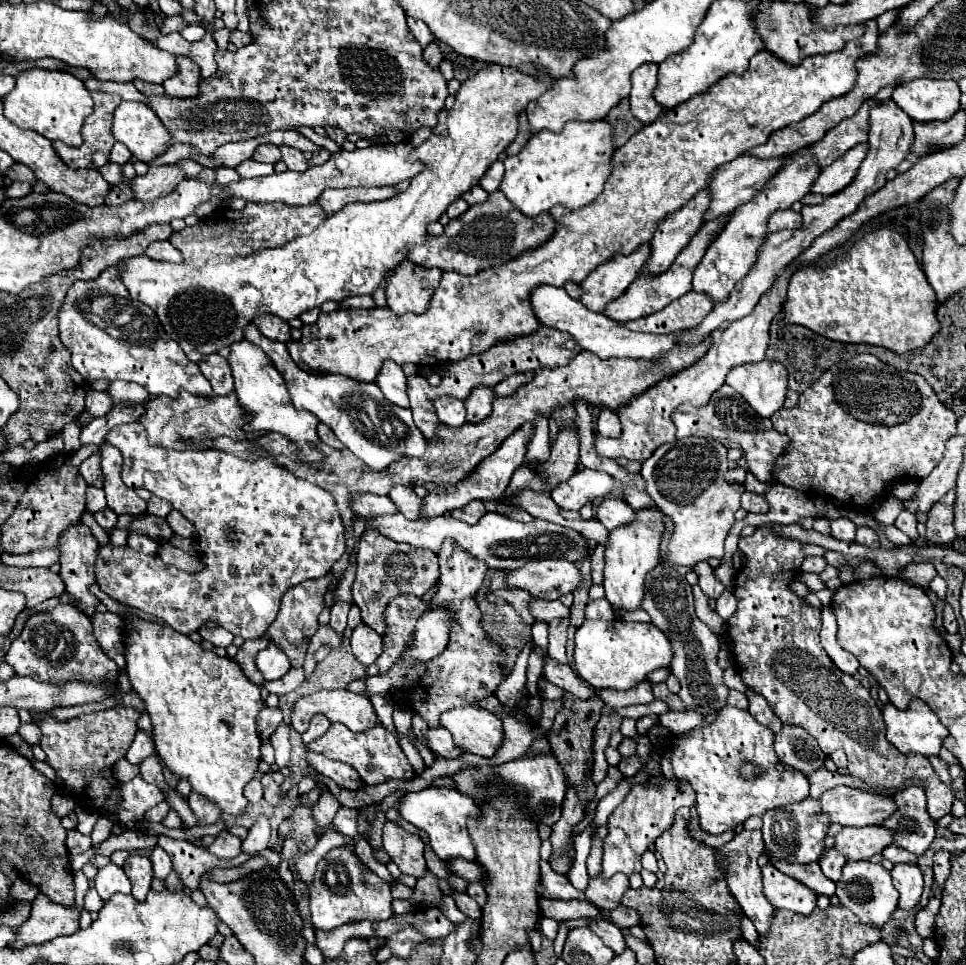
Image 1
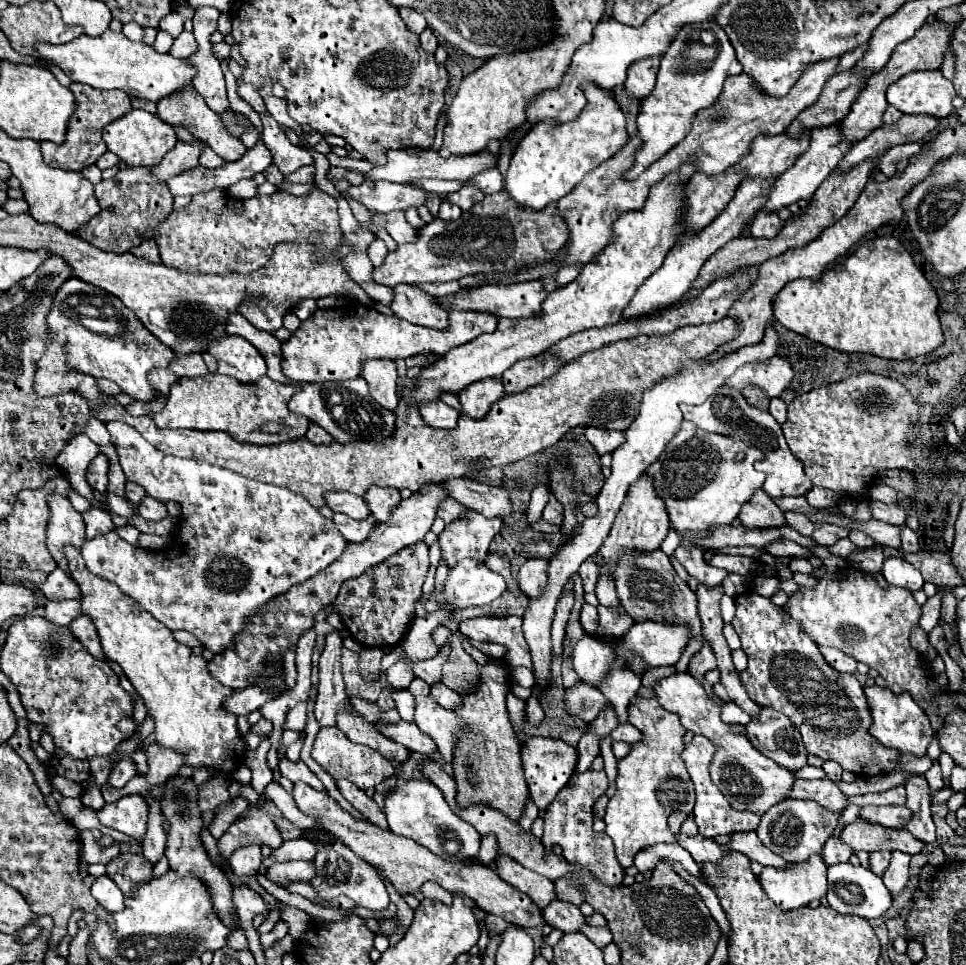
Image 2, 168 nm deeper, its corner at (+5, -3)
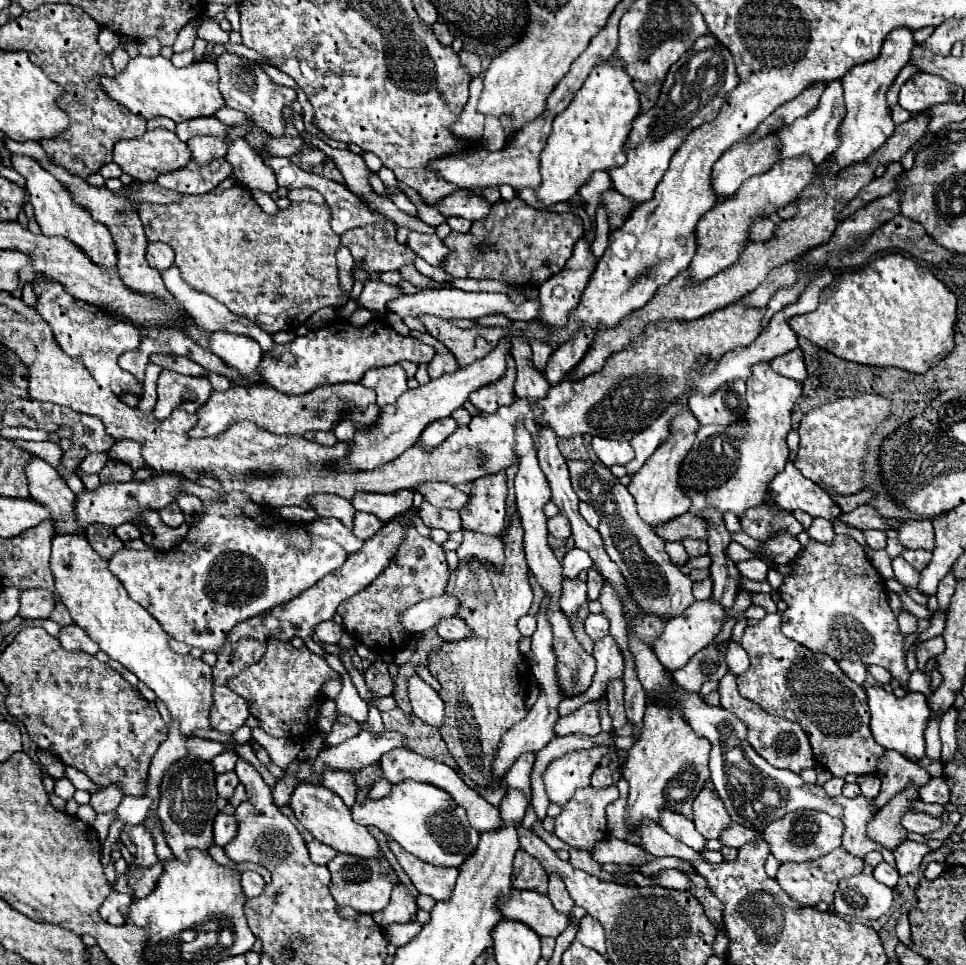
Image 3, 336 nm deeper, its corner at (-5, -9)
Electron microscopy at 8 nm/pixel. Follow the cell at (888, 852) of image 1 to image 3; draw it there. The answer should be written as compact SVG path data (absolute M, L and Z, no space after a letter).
M879 863L877 867L875 867L875 871L873 871L873 875L875 875L875 879L877 881L881 881L883 885L887 885L887 887L895 887L897 885L897 879L899 879L899 873L897 873L897 869L895 867L891 867L889 863Z

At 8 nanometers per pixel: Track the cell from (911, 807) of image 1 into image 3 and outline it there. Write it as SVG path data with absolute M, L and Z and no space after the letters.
M933 777L927 785L923 785L919 789L919 795L921 795L921 799L925 803L941 803L941 805L945 805L947 799L950 798L950 789L943 777Z

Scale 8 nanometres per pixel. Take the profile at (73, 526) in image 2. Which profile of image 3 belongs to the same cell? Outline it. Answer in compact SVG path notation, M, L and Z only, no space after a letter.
M33 457L27 467L29 495L51 509L57 533L81 533L83 529L75 523L75 493L67 487L61 475L43 459Z

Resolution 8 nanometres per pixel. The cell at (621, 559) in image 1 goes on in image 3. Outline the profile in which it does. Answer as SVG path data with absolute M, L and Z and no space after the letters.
M689 409L675 415L671 421L669 437L663 441L663 445L657 447L657 451L651 455L651 459L647 459L647 463L631 477L631 483L627 489L635 497L639 517L645 523L649 523L651 527L659 527L659 525L667 523L669 519L675 519L675 517L687 513L691 507L691 499L683 493L683 489L679 485L679 469L681 469L683 457L689 453L689 449L695 441L695 433L699 431L699 427L701 427L699 421L695 419L695 415Z

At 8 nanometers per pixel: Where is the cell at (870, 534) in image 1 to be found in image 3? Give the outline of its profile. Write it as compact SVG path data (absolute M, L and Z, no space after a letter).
M865 531L865 539L871 549L885 549L885 541L887 541L885 531Z

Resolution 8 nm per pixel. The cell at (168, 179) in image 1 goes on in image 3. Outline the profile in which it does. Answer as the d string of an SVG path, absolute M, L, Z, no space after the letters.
M247 117L247 123L243 127L229 127L225 137L193 137L187 141L193 161L197 163L209 163L213 157L223 157L231 143L239 137L245 137L249 131L249 125L253 123L251 117Z

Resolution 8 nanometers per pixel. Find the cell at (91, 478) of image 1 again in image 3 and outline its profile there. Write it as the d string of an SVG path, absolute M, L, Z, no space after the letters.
M109 461L101 473L101 483L111 483L111 481L131 481L133 479L133 469L129 463L123 463L123 461Z

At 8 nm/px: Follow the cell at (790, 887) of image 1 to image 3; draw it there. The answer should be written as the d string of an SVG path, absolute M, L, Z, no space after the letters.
M841 847L815 859L815 861L805 861L805 863L781 863L779 871L777 871L777 881L781 885L781 889L791 897L795 899L799 905L807 907L815 907L819 901L825 901L827 905L833 903L833 895L837 891L837 885L841 879L847 879L851 875L857 875L861 873L863 869L863 859L843 851Z

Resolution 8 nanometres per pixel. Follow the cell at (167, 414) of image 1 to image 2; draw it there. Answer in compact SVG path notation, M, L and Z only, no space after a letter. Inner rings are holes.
M209 373L205 377L179 379L177 383L173 383L163 411L151 413L149 417L160 429L223 431L241 443L281 443L287 439L303 437L309 427L307 417L299 417L287 409L287 403L297 389L299 389L299 385L275 383L269 377L263 377L263 381L257 385L241 385L239 381L233 381L233 377ZM265 421L285 423L291 427L291 431L277 433L277 435L261 433L259 425Z

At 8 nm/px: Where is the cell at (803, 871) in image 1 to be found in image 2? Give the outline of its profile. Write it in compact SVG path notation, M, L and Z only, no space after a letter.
M755 831L733 833L733 839L729 845L733 845L733 851L741 851L751 861L761 863L763 867L775 867L775 869L787 869L789 867L789 863L785 859L777 857L773 851L769 851L765 845L761 845Z

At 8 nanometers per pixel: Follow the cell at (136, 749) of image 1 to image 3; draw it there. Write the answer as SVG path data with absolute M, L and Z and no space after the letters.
M105 787L105 789L101 789L99 793L91 795L89 805L91 805L93 811L99 815L99 813L115 811L117 805L121 803L121 799L123 799L123 793L121 793L117 787Z

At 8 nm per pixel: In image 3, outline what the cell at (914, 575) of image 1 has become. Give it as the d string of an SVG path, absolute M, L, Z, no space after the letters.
M899 555L893 559L893 571L895 571L895 577L901 585L909 585L909 587L917 587L919 583L919 573L915 569L909 567L909 563Z

